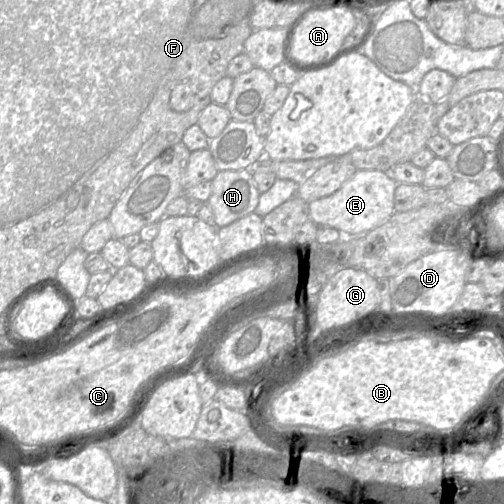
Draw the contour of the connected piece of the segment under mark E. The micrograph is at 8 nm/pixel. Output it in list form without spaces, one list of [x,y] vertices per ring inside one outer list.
[[[357,170],[335,193],[307,205],[307,214],[319,226],[334,228],[345,237],[366,234],[386,222],[394,213],[396,180],[390,172]]]

